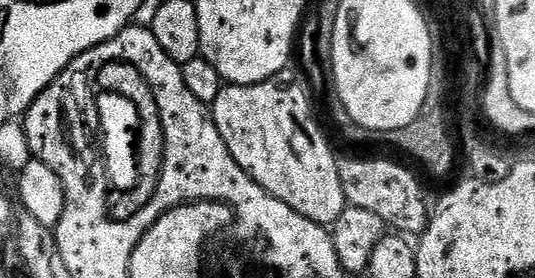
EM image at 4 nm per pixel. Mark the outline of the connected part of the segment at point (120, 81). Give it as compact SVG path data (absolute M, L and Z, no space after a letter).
M108 62L100 71L96 86L124 96L135 105L140 117L139 137L137 139L138 183L136 183L135 189L122 192L119 197L120 200L118 202L116 200L111 209L114 220L125 221L141 211L151 201L155 189L158 188L166 151L166 134L163 133L161 110L158 107L158 102L155 99L150 83L146 81L139 69L130 63Z

